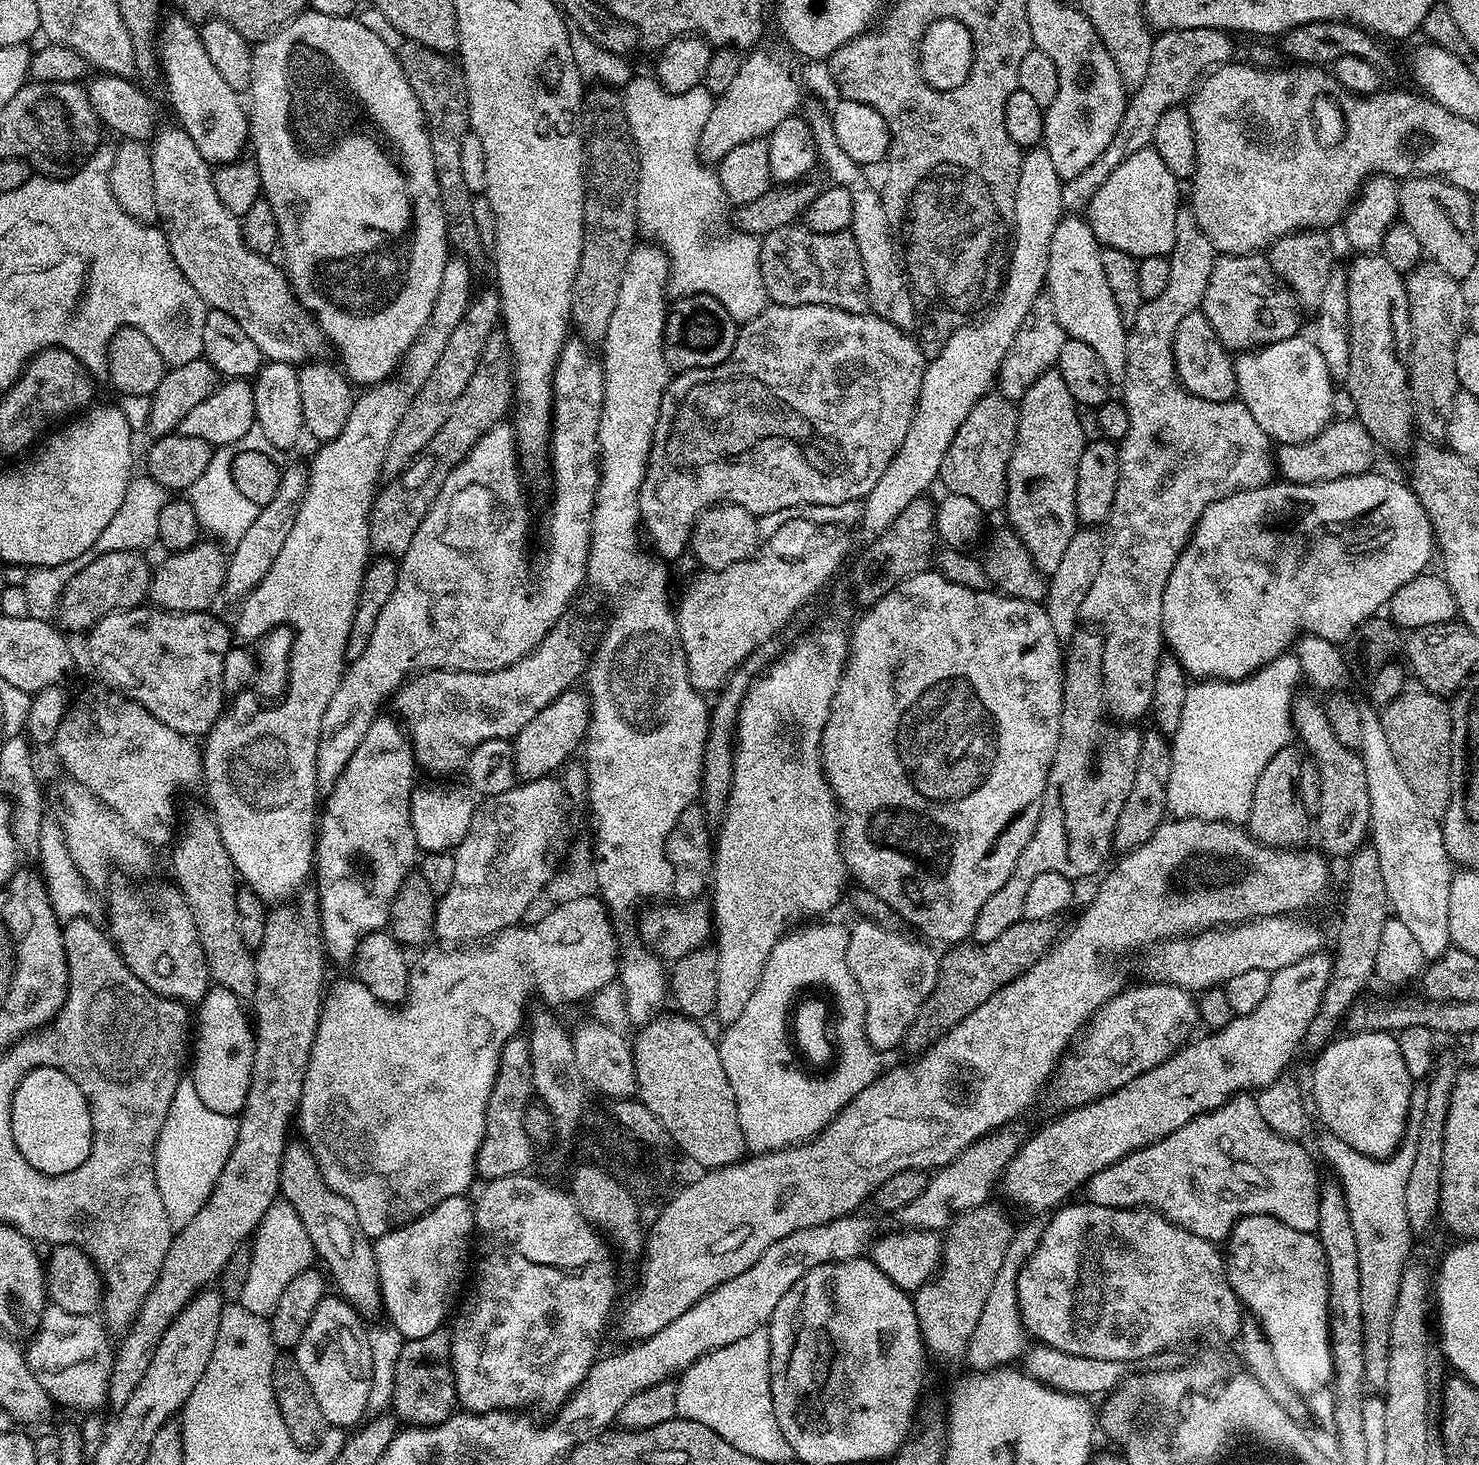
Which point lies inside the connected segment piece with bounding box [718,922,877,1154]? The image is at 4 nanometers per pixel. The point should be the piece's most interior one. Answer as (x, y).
(776, 1109)

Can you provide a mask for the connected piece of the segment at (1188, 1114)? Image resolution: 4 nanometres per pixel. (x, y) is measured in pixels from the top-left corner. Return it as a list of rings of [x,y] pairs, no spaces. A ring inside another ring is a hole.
[[[1314,956],[1272,973],[1266,998],[1262,998],[1262,1003],[1250,1010],[1250,1014],[1236,1016],[1225,1028],[1217,1028],[1211,1034],[1204,1034],[1208,1036],[1194,1041],[1193,1044],[1185,1043],[1157,1068],[1133,1075],[1128,1083],[1123,1083],[1110,1095],[1110,1102],[1120,1104],[1110,1106],[1110,1144],[1120,1146],[1126,1156],[1136,1149],[1166,1138],[1196,1116],[1222,1108],[1229,1097],[1237,1093],[1267,1088],[1269,1084],[1281,1079],[1285,1075],[1284,1067],[1291,1062],[1296,1047],[1306,1040],[1310,1022],[1321,1015],[1320,1003],[1324,1000],[1324,991],[1330,988],[1329,959],[1312,957]]]

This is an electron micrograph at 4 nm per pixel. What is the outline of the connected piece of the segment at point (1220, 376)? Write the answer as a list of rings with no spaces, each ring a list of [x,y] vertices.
[[[1203,311],[1186,314],[1178,322],[1178,330],[1172,343],[1172,362],[1176,366],[1176,378],[1189,396],[1197,396],[1214,404],[1231,401],[1237,395],[1236,366],[1229,349],[1220,341]]]

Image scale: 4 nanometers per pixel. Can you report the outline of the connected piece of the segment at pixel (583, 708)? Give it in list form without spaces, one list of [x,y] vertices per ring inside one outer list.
[[[567,690],[549,699],[545,708],[541,707],[521,732],[514,738],[514,744],[522,748],[516,753],[521,773],[531,773],[533,777],[545,774],[552,764],[567,765],[567,760],[576,752],[576,747],[585,743],[590,725],[590,700],[585,693]]]

